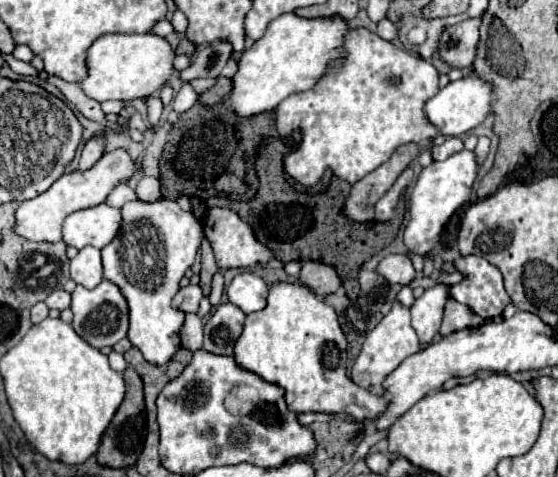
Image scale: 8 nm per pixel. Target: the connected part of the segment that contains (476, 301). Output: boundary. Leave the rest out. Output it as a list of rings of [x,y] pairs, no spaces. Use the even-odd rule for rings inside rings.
[[[469,255],[469,257],[459,257],[455,261],[457,265],[457,271],[463,271],[467,275],[467,279],[463,283],[457,283],[451,287],[451,297],[457,299],[459,303],[465,303],[469,305],[477,315],[481,315],[483,319],[487,317],[495,317],[495,315],[501,315],[503,309],[511,303],[505,287],[503,287],[503,275],[501,271],[489,263],[487,259],[483,257],[475,257],[475,255]]]

